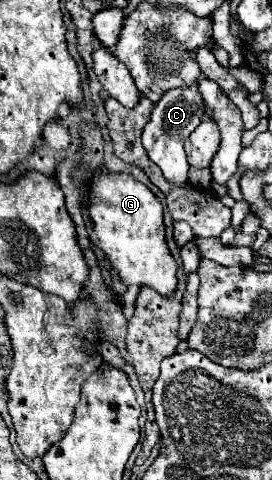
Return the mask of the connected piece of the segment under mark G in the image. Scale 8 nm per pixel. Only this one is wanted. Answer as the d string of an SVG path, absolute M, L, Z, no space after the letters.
M100 174L98 178L94 178L90 188L88 210L96 236L96 248L104 252L104 258L110 262L120 282L128 288L154 288L164 298L174 296L178 284L178 264L172 258L164 238L160 200L148 188L144 188L144 184L136 182L128 174Z

